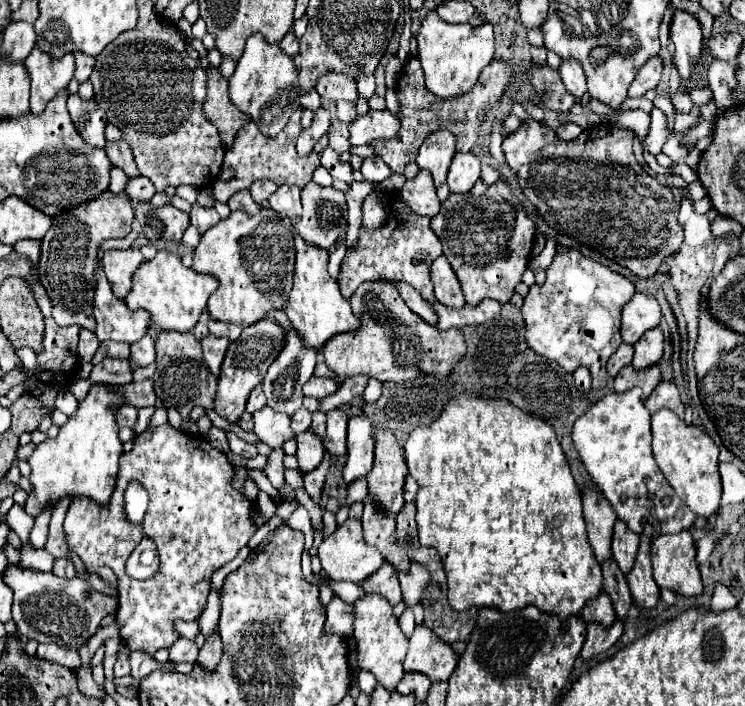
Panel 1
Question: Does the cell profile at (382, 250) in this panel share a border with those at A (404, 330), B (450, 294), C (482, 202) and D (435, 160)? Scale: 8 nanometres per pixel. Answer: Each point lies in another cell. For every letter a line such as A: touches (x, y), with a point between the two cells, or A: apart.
A: touches (370, 280)
B: touches (431, 279)
C: touches (436, 236)
D: apart

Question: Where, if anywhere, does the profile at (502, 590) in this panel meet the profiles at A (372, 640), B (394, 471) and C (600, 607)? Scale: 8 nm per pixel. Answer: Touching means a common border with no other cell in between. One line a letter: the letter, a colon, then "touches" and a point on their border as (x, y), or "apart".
A: apart
B: touches (406, 460)
C: touches (587, 601)

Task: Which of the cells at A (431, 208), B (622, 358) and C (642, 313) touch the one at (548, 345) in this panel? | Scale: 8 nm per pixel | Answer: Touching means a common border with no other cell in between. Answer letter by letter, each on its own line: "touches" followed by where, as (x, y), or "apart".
A: apart
B: touches (607, 361)
C: touches (620, 315)

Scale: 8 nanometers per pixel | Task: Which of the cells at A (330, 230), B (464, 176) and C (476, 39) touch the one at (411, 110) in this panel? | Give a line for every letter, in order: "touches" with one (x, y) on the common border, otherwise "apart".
A: apart
B: touches (465, 151)
C: touches (454, 96)

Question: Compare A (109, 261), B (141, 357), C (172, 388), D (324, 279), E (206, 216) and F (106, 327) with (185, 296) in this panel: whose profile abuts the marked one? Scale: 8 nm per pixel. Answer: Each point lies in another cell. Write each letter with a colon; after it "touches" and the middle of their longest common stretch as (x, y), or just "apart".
A: touches (131, 278)
B: touches (156, 325)
C: touches (176, 330)
D: apart
E: apart
F: touches (138, 308)

